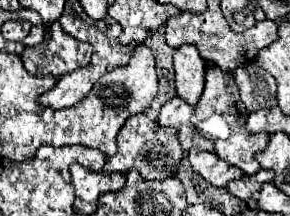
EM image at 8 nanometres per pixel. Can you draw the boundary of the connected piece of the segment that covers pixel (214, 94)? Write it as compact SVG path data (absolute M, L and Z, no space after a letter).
M209 66L205 74L205 90L193 110L191 124L199 130L199 134L203 134L203 138L213 140L215 152L221 160L241 168L245 174L255 174L261 168L259 162L255 160L255 152L265 150L269 142L269 134L267 132L251 134L245 128L245 120L247 120L247 110L239 98L233 74L223 72L219 66Z

